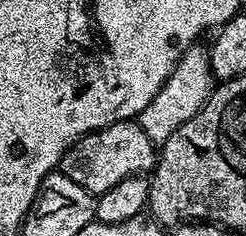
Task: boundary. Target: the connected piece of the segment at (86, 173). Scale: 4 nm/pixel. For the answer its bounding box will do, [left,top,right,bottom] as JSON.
[59,119,158,197]

